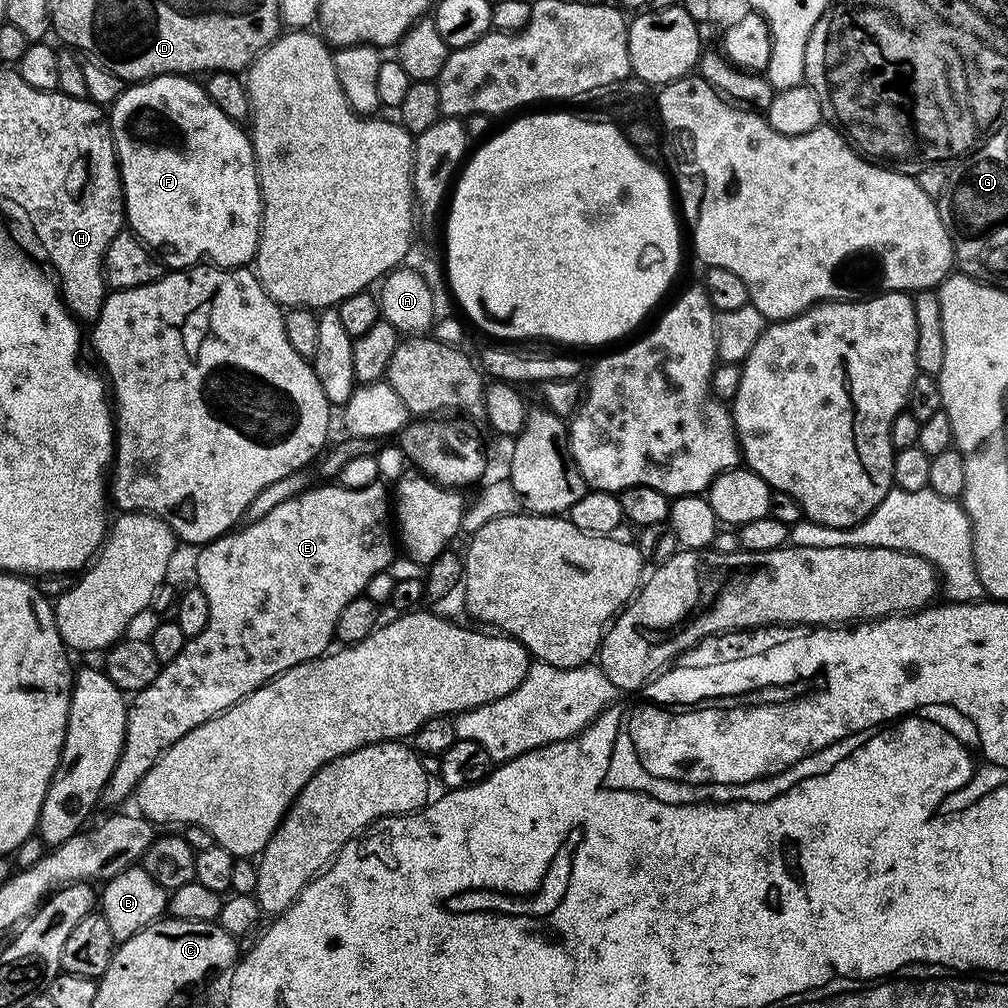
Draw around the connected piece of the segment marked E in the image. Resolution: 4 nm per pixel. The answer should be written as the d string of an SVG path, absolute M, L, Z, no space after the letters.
M324 482L320 485L322 485L321 488L301 490L289 500L279 502L278 506L274 506L264 518L254 522L253 525L225 532L223 536L219 536L217 540L211 540L197 551L200 553L196 556L195 583L202 590L202 594L206 594L206 602L210 602L210 622L206 622L206 630L202 630L202 634L191 637L184 643L182 654L178 654L178 658L174 658L174 662L161 667L154 682L131 697L128 704L122 754L118 758L118 766L114 766L114 774L110 774L104 787L102 800L105 805L107 803L120 804L127 796L129 799L142 782L142 778L146 778L146 770L150 770L150 766L154 766L157 758L167 748L174 746L174 742L178 742L178 738L182 738L190 730L202 726L202 722L222 714L227 708L234 706L239 700L246 698L263 684L269 684L275 676L280 676L291 667L298 666L299 663L310 662L325 655L333 647L331 644L334 644L336 640L336 627L338 626L338 618L342 615L342 609L350 602L354 602L354 598L358 598L363 593L370 578L374 578L374 574L389 571L392 561L398 556L398 544L394 539L394 524L390 519L389 489L387 492L383 488L385 485L380 482L366 486L362 490L350 490L336 482Z

